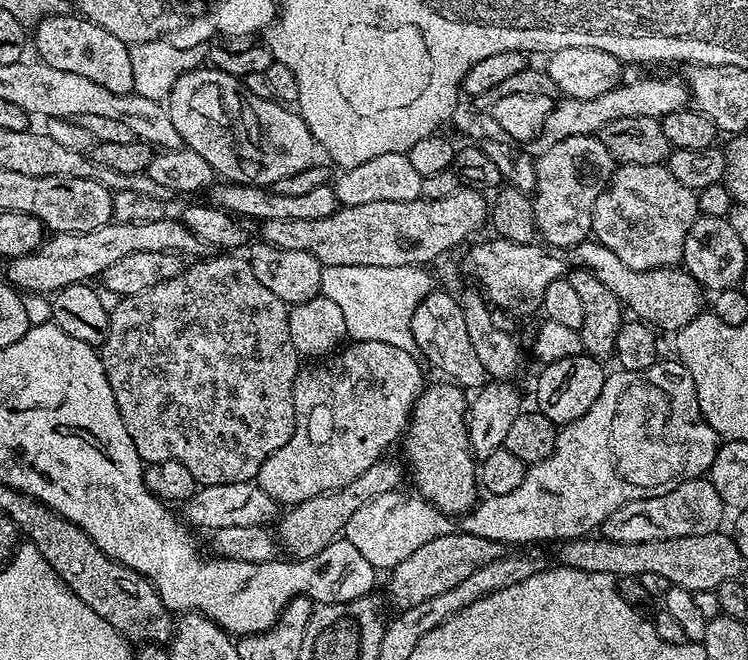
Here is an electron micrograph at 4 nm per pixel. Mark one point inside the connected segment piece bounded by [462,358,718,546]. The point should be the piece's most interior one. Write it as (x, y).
(645, 433)

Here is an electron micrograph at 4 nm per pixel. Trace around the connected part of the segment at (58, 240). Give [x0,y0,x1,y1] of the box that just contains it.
[6,218,206,294]

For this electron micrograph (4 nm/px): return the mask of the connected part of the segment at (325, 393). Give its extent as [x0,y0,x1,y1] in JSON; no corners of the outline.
[255,340,426,506]

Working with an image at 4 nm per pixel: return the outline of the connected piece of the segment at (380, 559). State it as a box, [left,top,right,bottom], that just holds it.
[343,490,440,572]

